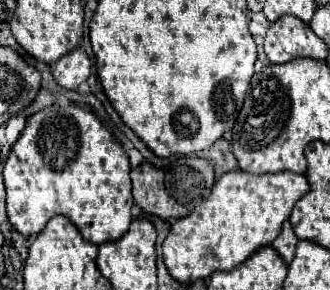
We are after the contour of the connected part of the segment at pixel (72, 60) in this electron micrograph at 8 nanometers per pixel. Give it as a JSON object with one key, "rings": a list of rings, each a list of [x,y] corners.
{"rings":[[[76,48],[76,50],[68,52],[66,56],[62,56],[52,66],[52,74],[54,74],[54,80],[62,88],[76,90],[78,84],[86,82],[86,78],[90,76],[90,68],[92,68],[92,62],[90,62],[88,54],[82,48]]]}

